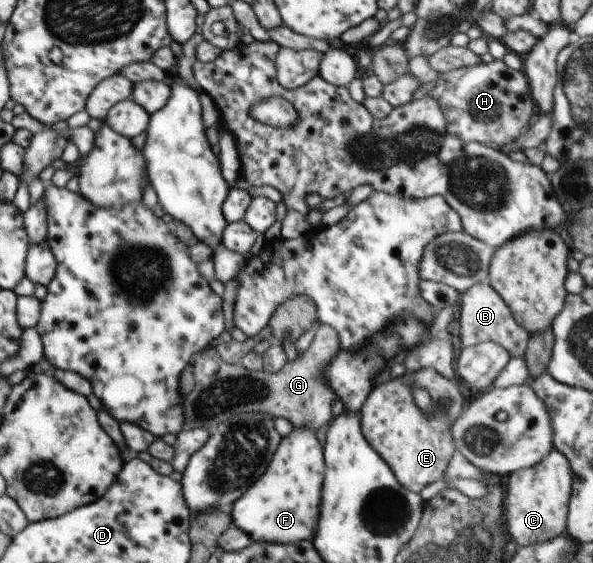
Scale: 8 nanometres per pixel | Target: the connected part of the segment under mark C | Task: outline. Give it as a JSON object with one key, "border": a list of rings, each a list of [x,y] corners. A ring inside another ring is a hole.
{"border":[[[553,449],[537,466],[515,471],[507,478],[503,507],[510,540],[520,547],[541,544],[566,534],[573,471],[563,453]]]}

